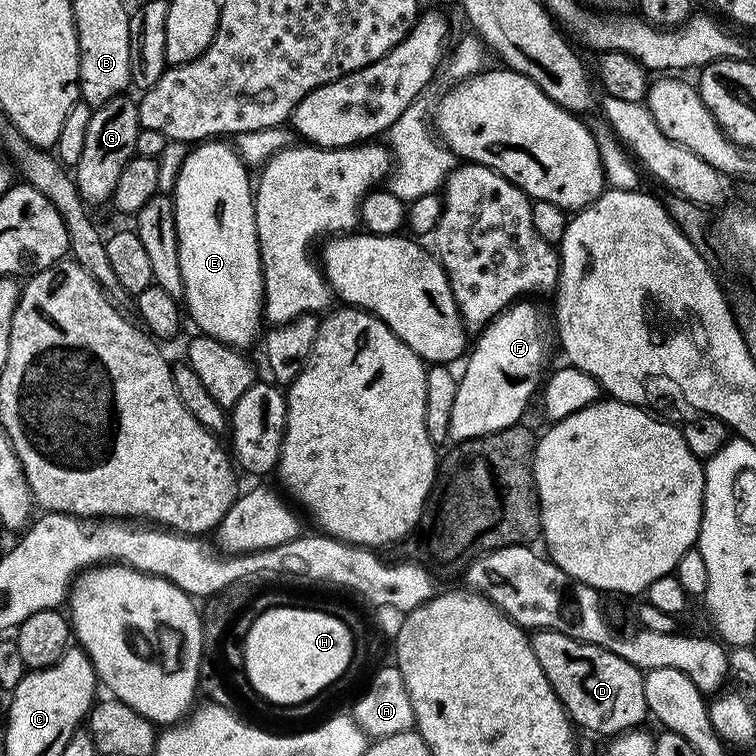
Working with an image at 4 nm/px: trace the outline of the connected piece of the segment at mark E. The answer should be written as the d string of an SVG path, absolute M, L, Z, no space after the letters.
M213 138L197 143L191 149L192 152L180 164L180 169L176 172L176 189L170 192L174 214L176 215L176 229L178 230L178 263L182 265L182 286L184 287L183 303L186 312L192 315L192 320L197 324L199 331L206 336L218 338L218 342L226 342L231 348L241 350L251 349L251 344L257 343L261 335L262 321L264 320L264 267L260 265L260 239L256 229L256 202L254 199L254 180L248 177L249 165L240 158L240 153L231 143L220 138Z

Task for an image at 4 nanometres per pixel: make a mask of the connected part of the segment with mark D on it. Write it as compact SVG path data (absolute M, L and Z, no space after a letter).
M536 630L530 639L542 674L546 674L554 694L577 729L585 728L588 732L601 732L604 738L613 738L639 729L643 720L649 719L644 672L626 662L626 658L618 658L618 654L610 650L575 640L561 632Z

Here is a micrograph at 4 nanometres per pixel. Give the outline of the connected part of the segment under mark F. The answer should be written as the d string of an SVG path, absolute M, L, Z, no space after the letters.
M521 298L516 301L516 303L505 308L487 328L483 329L479 333L480 338L475 339L474 348L476 344L477 352L473 354L472 357L469 355L467 357L468 365L464 368L464 373L461 371L459 373L457 382L456 382L456 393L454 394L454 411L450 414L450 434L448 435L449 441L459 442L461 440L473 440L476 436L485 436L486 434L494 434L495 432L500 432L504 428L515 428L521 423L520 420L524 416L524 411L528 408L528 403L532 400L532 395L537 395L538 389L542 384L542 377L545 375L544 367L548 364L548 351L551 350L552 344L554 348L554 324L551 319L548 320L544 317L544 312L536 304L531 304L533 301L528 298Z

